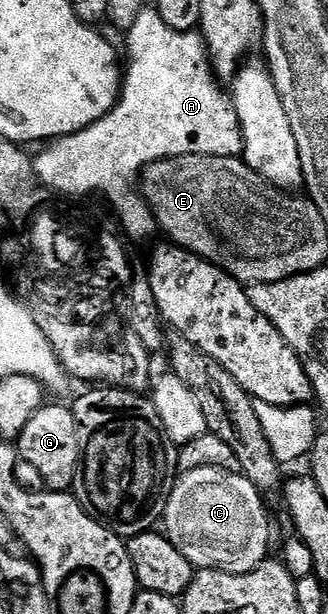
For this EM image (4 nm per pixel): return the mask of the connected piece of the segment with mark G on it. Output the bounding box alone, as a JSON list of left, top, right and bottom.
[17,405,79,492]

